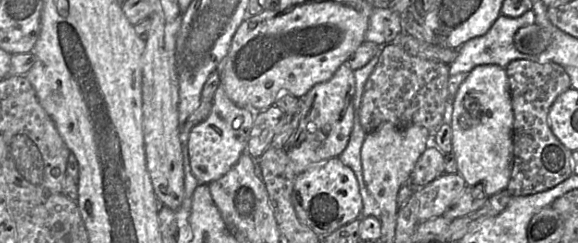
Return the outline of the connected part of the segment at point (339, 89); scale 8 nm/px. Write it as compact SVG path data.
M343 63L329 80L314 85L299 98L299 124L284 146L295 175L330 158L338 157L346 148L355 116L354 94L354 71L347 63Z

